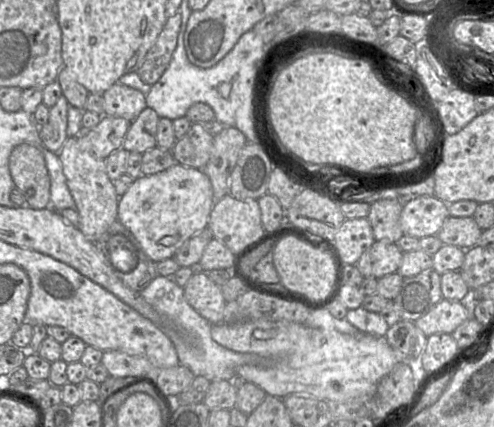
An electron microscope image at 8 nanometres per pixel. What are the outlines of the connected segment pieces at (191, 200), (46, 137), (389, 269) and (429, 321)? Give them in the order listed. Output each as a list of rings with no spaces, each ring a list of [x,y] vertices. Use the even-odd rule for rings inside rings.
[[[175,163],[162,172],[135,179],[125,194],[119,197],[117,219],[133,234],[144,253],[156,263],[172,258],[189,238],[208,227],[213,205],[213,189],[208,176],[201,169]]]
[[[62,94],[55,105],[50,108],[47,123],[39,127],[39,135],[44,147],[56,154],[68,138],[66,133],[68,106],[69,104]]]
[[[389,240],[375,241],[372,246],[366,250],[356,267],[361,274],[366,277],[380,279],[385,275],[397,272],[401,265],[403,252],[395,242]]]
[[[443,298],[414,323],[426,337],[429,337],[434,334],[452,334],[467,318],[468,304],[466,302]]]

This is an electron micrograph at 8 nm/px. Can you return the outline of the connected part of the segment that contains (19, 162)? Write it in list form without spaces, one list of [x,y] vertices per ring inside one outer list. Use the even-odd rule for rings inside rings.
[[[19,144],[9,156],[9,171],[15,184],[32,209],[44,209],[50,197],[50,180],[41,149]]]

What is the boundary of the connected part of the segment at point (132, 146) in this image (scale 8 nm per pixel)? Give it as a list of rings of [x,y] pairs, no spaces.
[[[146,107],[131,122],[126,133],[122,148],[128,152],[145,153],[157,146],[156,133],[160,117],[151,108]]]

